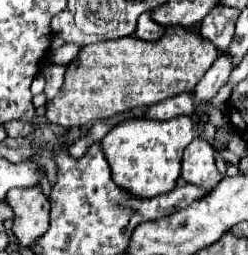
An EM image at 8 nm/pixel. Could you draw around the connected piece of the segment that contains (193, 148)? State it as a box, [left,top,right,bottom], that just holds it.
[181,136,223,188]

